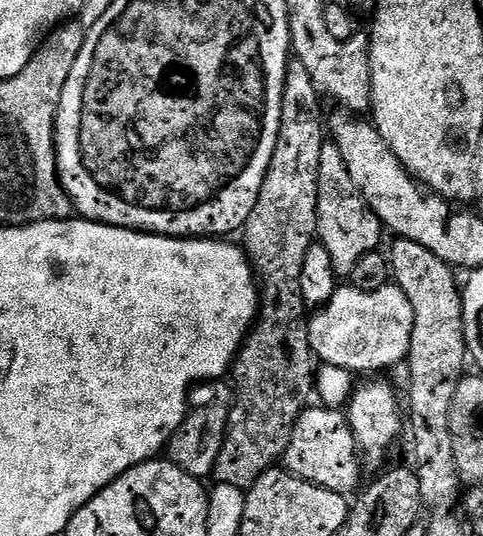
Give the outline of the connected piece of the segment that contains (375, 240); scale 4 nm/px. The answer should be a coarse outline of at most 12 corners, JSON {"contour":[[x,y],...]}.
{"contour":[[323,142],[317,242],[348,277],[383,245],[382,223]]}

